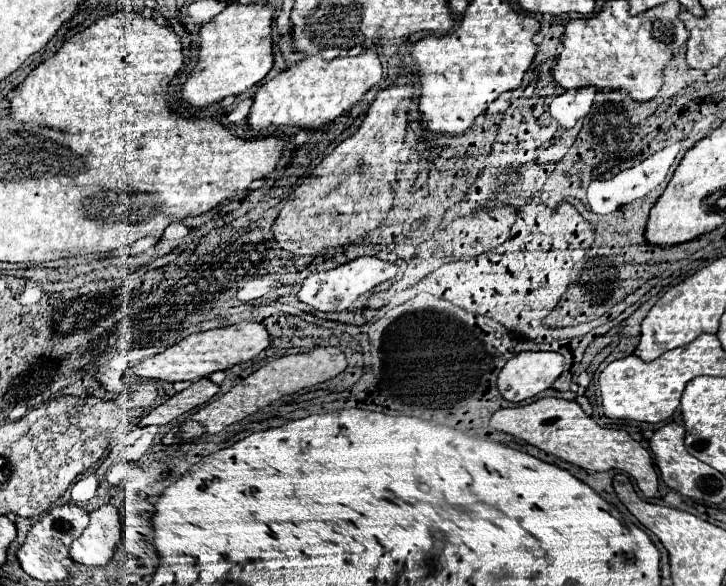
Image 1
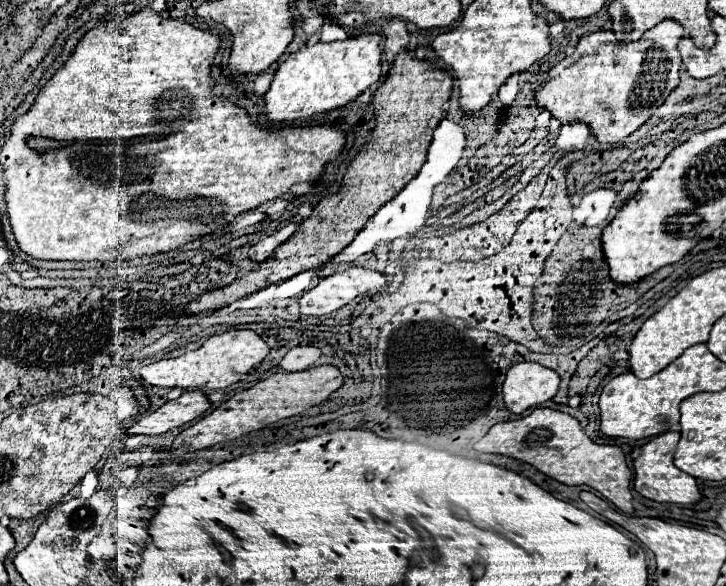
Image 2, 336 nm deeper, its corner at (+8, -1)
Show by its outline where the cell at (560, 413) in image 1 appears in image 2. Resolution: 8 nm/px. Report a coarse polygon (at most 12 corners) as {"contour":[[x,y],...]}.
{"contour":[[538,407],[474,449],[588,485],[632,513],[624,453],[572,415]]}

